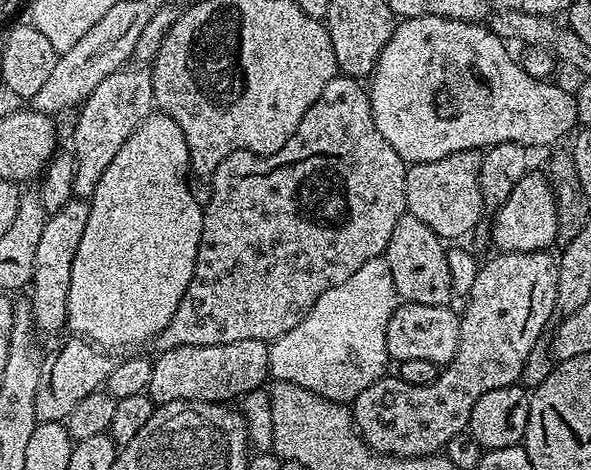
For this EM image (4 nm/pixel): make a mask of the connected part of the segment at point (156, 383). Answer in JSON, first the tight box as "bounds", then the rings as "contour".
{"bounds":[146,341,270,405],"contour":[[[229,341],[225,345],[181,345],[177,349],[162,352],[153,362],[153,378],[146,394],[157,405],[173,401],[197,401],[198,403],[230,404],[230,399],[242,400],[251,390],[262,388],[268,382],[270,346],[264,341]]]}

